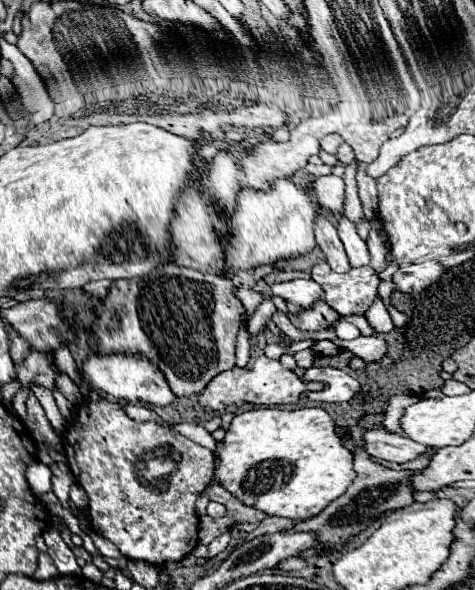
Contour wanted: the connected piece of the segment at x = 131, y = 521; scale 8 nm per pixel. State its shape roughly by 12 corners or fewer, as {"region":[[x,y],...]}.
{"region":[[121,401],[63,449],[89,525],[161,567],[197,547],[213,453]]}

